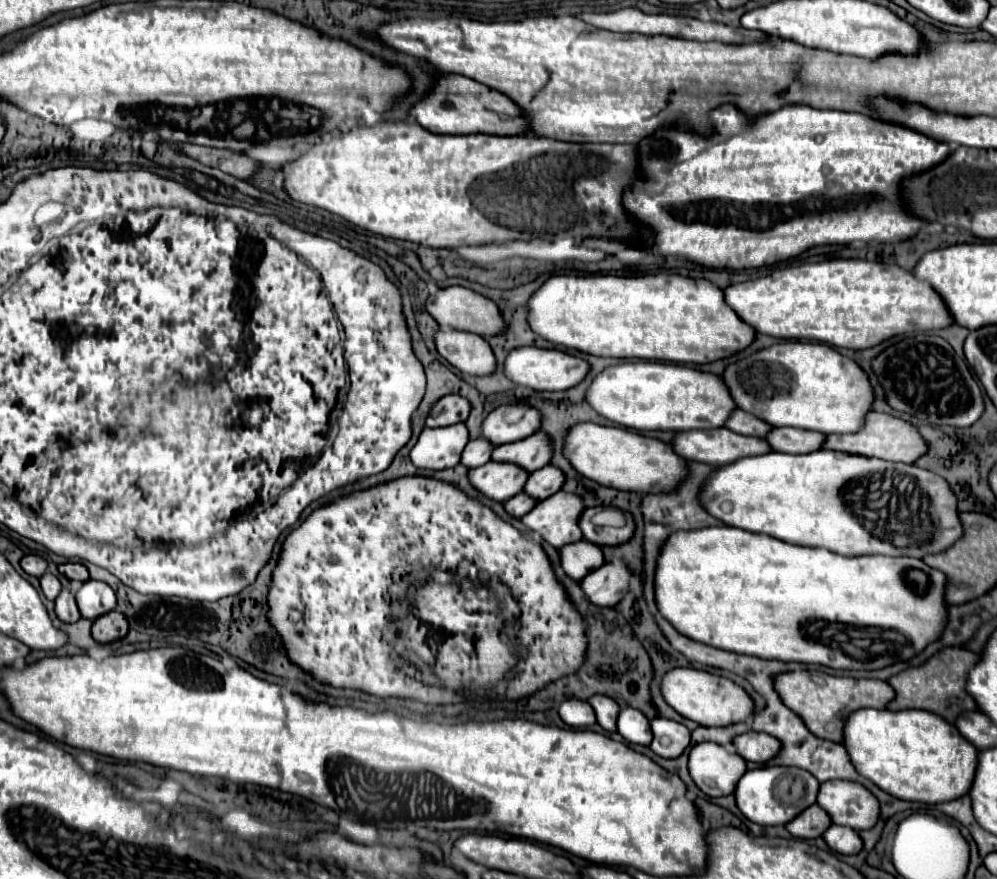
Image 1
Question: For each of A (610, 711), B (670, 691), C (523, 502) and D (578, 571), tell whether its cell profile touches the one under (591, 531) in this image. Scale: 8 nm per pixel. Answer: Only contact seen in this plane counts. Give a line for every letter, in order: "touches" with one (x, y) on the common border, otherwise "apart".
A: apart
B: apart
C: apart
D: touches (593, 542)

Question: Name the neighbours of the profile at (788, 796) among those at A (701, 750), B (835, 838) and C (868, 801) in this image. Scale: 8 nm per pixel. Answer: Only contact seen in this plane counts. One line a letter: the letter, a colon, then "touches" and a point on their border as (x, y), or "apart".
A: touches (738, 781)
B: apart
C: touches (818, 792)

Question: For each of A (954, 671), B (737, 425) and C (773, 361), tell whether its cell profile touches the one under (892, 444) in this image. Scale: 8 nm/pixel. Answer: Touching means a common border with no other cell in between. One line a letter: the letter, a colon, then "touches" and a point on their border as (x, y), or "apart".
A: apart
B: apart
C: touches (851, 433)

